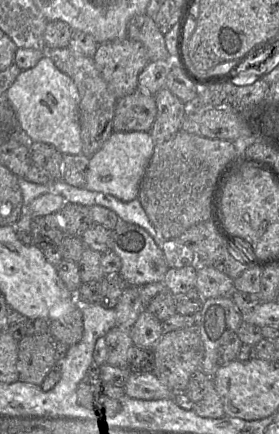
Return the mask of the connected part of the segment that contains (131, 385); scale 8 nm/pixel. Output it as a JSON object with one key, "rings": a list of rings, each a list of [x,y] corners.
{"rings":[[[129,373],[125,383],[125,396],[135,399],[159,400],[174,396],[154,373]]]}

